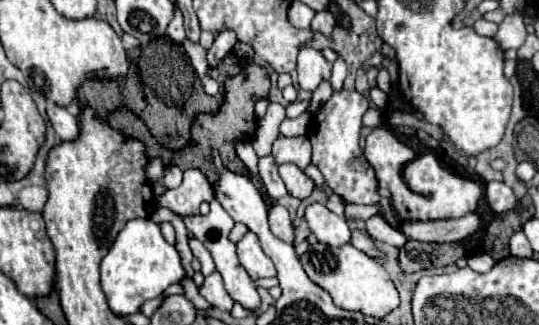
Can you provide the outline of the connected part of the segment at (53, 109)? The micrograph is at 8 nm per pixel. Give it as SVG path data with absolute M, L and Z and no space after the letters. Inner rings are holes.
M53 102L47 104L47 114L49 114L49 120L59 136L61 142L73 142L77 140L81 128L79 128L79 120L77 120L77 112L73 108L63 108L63 106L57 106Z

